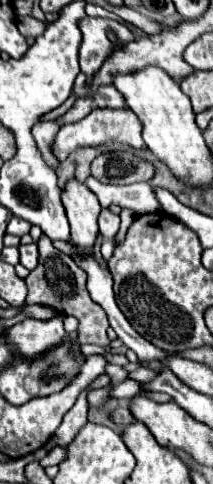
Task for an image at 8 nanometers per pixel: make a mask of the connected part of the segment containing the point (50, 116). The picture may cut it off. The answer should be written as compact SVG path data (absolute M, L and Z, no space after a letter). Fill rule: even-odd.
M71 94L71 96L69 96L69 98L67 98L67 100L61 106L45 114L40 120L49 121L49 120L54 120L59 116L62 116L73 106L74 102L75 102L75 96Z

